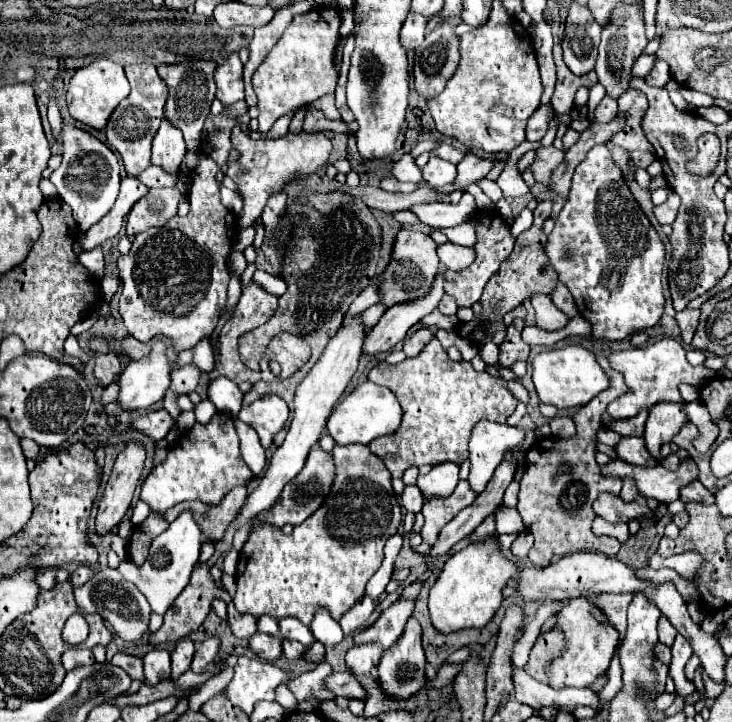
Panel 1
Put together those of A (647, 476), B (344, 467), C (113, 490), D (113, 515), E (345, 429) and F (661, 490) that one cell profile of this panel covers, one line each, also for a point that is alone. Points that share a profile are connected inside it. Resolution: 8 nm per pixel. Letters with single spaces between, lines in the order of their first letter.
A F
B
C D
E

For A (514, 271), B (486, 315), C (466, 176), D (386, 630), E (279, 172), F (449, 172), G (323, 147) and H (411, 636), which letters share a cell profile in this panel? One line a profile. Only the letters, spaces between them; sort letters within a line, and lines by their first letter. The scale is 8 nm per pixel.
A B
C
D
E G
F
H

